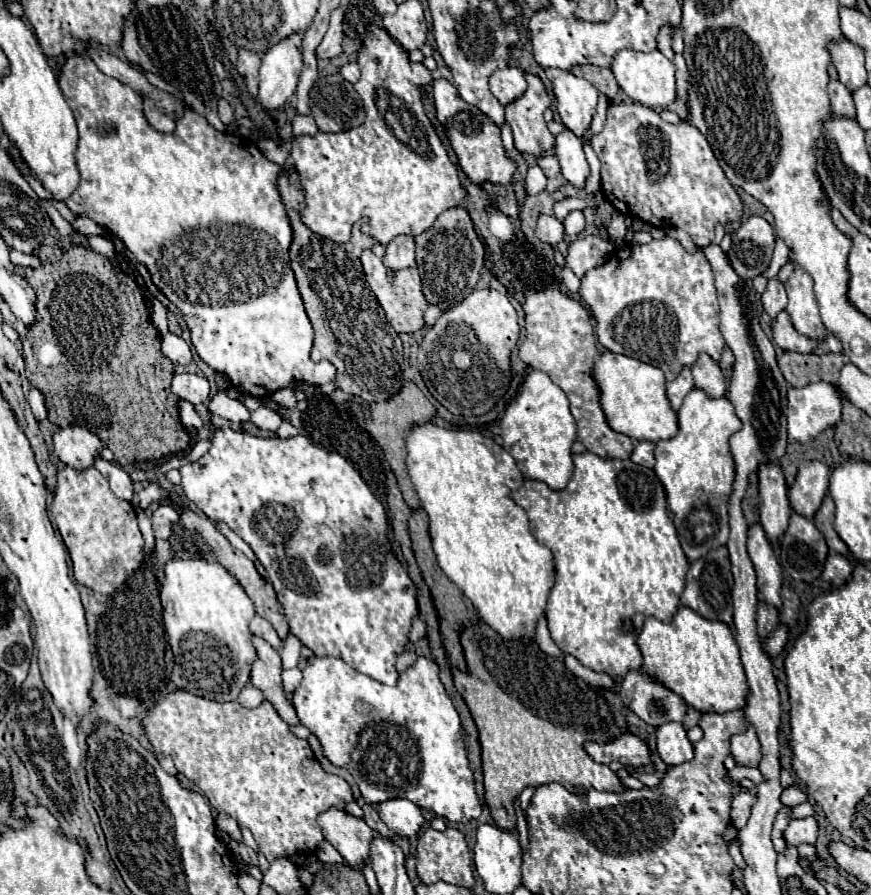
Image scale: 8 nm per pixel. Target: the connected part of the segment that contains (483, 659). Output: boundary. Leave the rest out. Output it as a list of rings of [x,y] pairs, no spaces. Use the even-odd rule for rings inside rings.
[[[485,623],[467,627],[461,645],[465,647],[469,671],[453,671],[453,681],[477,723],[484,800],[503,831],[515,831],[517,815],[513,805],[525,787],[561,783],[575,795],[583,795],[581,791],[591,787],[611,793],[627,789],[607,765],[595,763],[585,751],[587,741],[603,745],[627,731],[625,705],[615,691],[589,687],[535,643],[507,641]]]

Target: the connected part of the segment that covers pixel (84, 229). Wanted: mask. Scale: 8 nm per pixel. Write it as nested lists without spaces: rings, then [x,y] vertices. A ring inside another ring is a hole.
[[[77,217],[73,227],[83,235],[103,235],[105,233],[105,229],[99,223],[95,223],[93,219],[89,219],[89,217]]]

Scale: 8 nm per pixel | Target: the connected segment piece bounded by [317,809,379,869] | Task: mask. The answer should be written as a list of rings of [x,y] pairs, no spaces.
[[[339,809],[321,813],[317,823],[325,839],[339,851],[345,865],[357,869],[369,861],[371,841],[379,837],[377,829],[371,829],[363,819]]]

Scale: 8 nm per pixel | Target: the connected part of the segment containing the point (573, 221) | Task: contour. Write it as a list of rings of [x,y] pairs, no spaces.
[[[571,211],[571,213],[565,217],[563,225],[565,225],[565,233],[567,233],[567,235],[571,235],[571,237],[579,235],[579,233],[583,231],[583,227],[585,227],[583,211]]]

